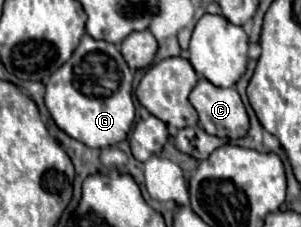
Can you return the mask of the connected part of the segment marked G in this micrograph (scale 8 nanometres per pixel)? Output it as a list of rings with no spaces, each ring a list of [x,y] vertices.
[[[85,34],[73,56],[49,78],[45,104],[65,134],[89,148],[107,148],[125,140],[133,126],[135,106],[131,94],[133,74],[121,52],[105,40],[93,40]]]

